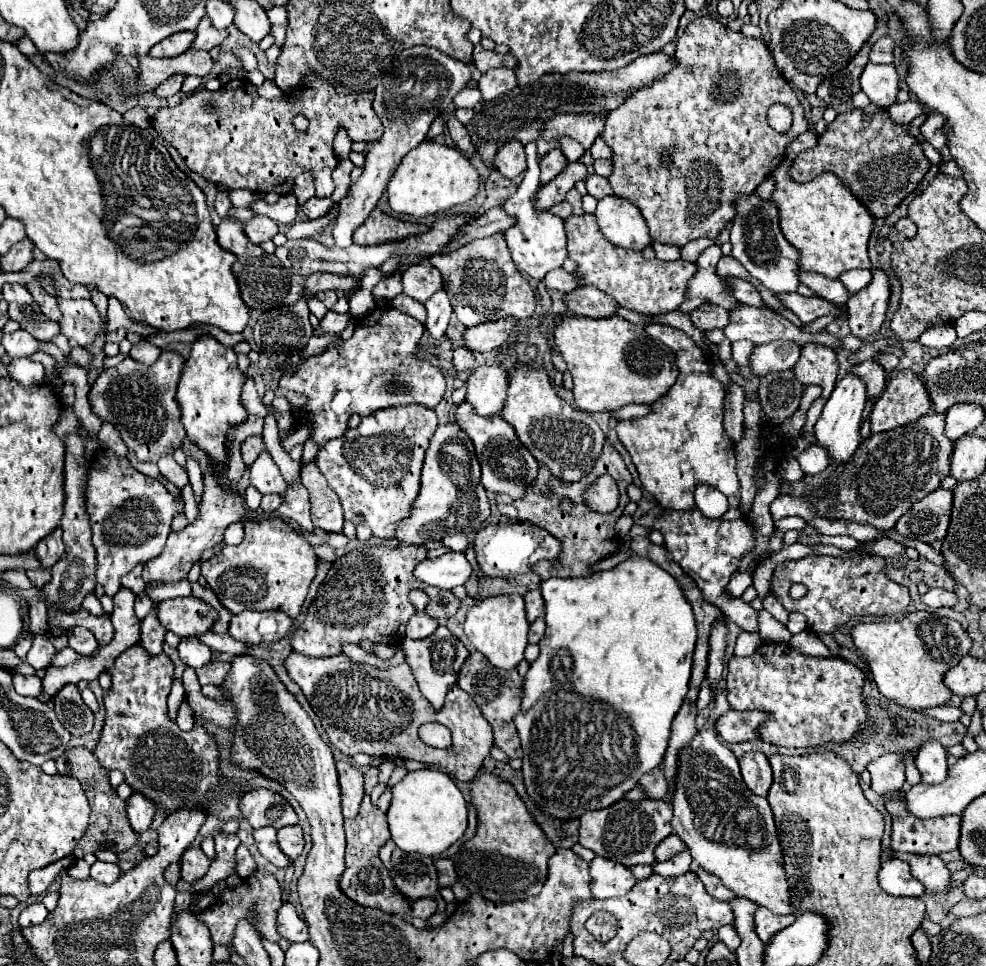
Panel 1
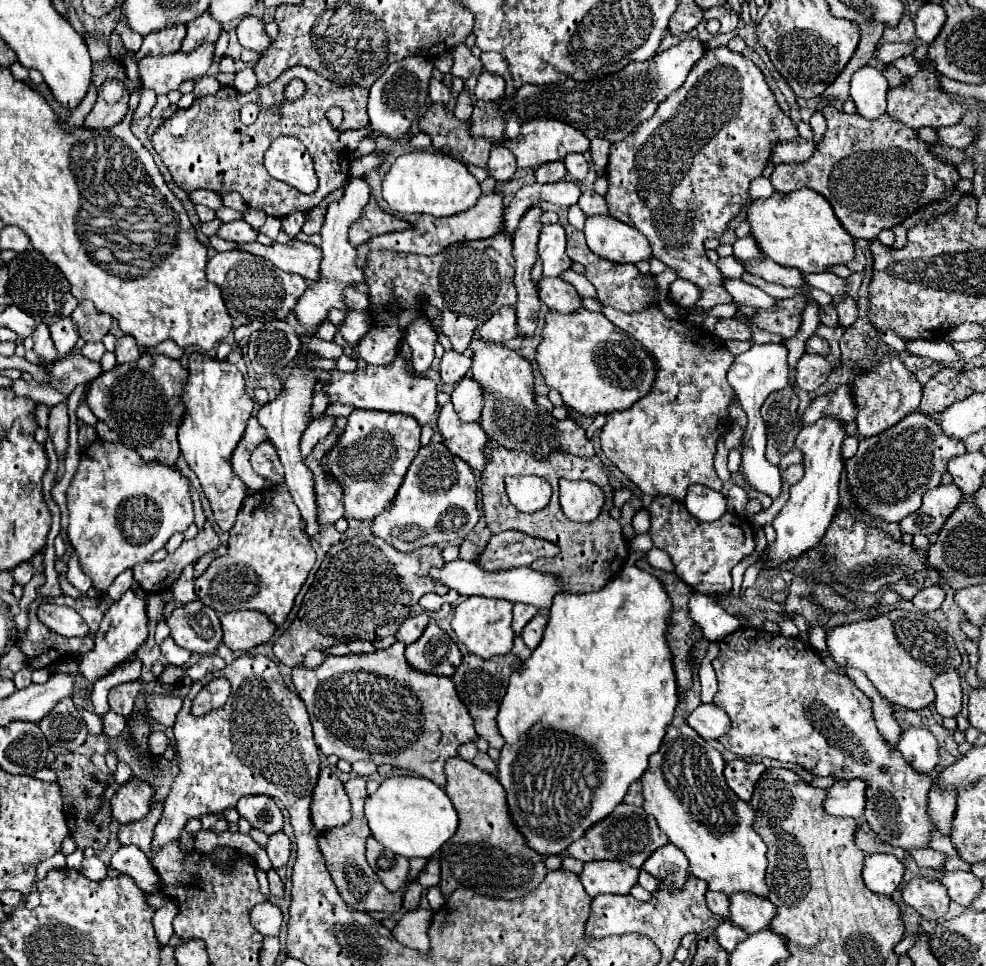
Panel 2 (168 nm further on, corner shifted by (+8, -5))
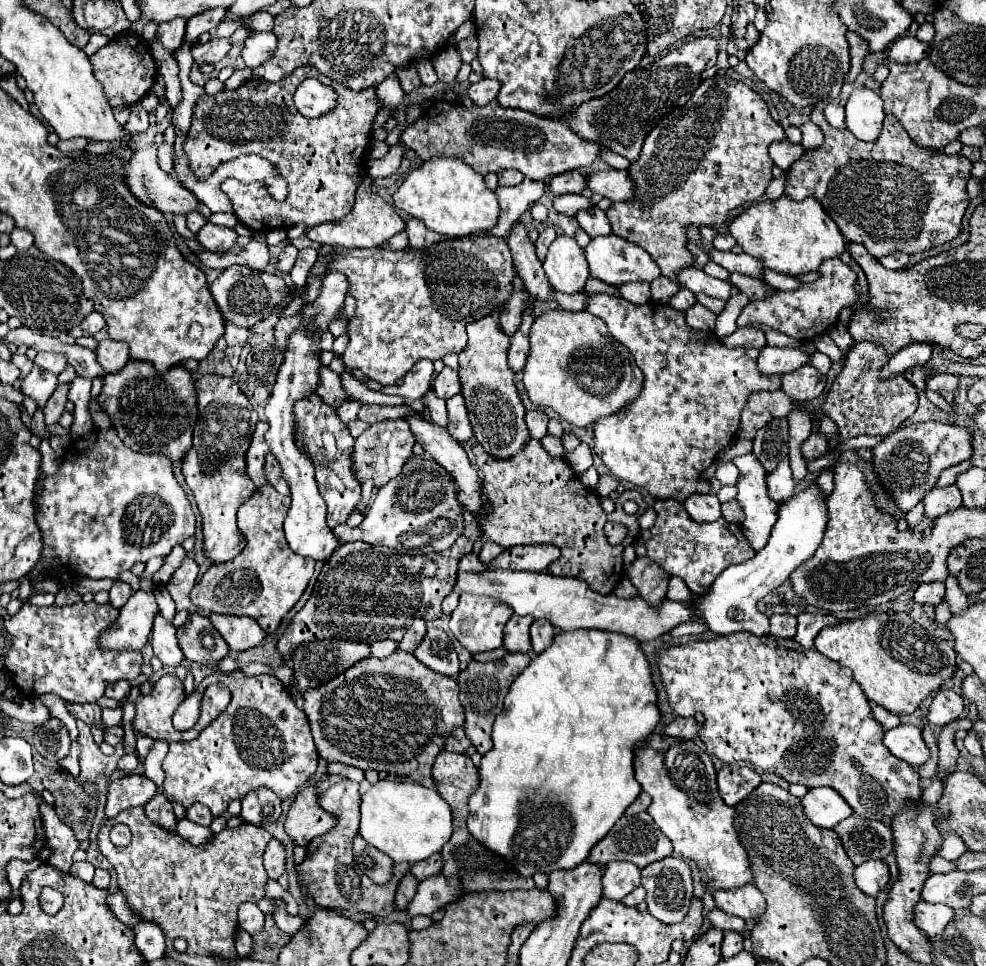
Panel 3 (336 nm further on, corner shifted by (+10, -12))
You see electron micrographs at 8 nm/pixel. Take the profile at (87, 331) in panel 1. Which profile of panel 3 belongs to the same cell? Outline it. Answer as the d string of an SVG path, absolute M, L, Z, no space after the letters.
M38 352L34 358L34 364L54 374L60 374L66 368L66 356L58 356L58 352Z

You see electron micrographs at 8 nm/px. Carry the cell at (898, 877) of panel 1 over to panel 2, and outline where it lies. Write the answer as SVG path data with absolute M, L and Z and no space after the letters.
M866 855L862 879L866 887L880 895L892 895L900 885L904 865L894 855Z

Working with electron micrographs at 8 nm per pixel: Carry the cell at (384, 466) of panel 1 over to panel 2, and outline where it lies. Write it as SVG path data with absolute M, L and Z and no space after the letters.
M356 409L348 417L348 427L336 447L324 457L322 467L344 487L346 519L370 519L392 501L412 457L420 449L420 425L400 413Z

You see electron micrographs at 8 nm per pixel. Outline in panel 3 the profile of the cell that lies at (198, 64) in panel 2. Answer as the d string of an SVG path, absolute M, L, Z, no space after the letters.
M214 38L206 44L198 44L192 48L192 54L194 50L198 52L196 54L196 64L202 66L202 64L216 64L218 60L222 60L226 56L226 52L230 50L232 42L228 38Z

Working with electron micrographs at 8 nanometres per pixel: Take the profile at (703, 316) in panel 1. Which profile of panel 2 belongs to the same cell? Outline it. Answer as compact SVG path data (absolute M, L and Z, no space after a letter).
M720 319L718 321L718 337L722 341L728 341L728 339L740 339L740 341L750 341L752 339L752 331L750 327L740 321L740 319Z

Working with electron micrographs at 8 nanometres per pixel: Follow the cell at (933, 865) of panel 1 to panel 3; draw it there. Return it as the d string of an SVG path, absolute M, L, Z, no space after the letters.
M920 900L914 906L914 924L928 936L936 936L944 930L944 926L952 920L954 912L952 908L944 906L944 904L926 904L924 900Z

